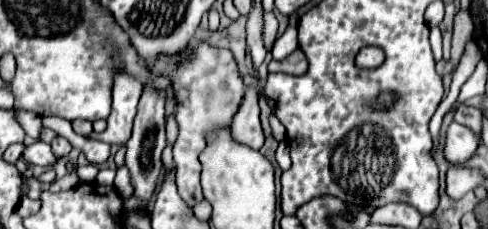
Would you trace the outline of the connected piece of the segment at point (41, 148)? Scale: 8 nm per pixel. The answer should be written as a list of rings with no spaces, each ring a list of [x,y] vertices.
[[[33,143],[29,145],[25,151],[23,151],[23,159],[31,165],[41,165],[41,167],[49,167],[49,165],[55,165],[57,163],[57,157],[53,155],[51,145],[45,143]]]

